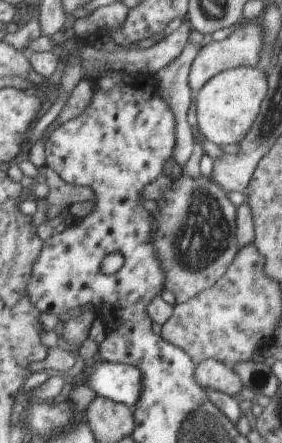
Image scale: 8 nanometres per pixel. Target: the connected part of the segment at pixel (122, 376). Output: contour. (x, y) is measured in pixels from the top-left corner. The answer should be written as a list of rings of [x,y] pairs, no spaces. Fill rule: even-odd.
[[[114,360],[95,362],[85,370],[86,384],[95,390],[96,396],[111,398],[133,410],[141,396],[141,372],[135,365]]]

